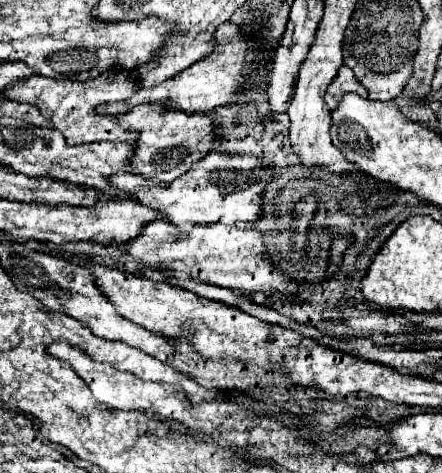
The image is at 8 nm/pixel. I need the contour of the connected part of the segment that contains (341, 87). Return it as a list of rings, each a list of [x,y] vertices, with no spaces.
[[[341,66],[339,72],[337,72],[337,76],[335,76],[335,80],[327,86],[327,92],[325,92],[325,102],[327,102],[327,106],[333,110],[333,108],[339,104],[339,100],[341,100],[341,96],[343,96],[345,92],[355,92],[355,94],[359,94],[361,98],[367,98],[367,90],[355,80],[353,72],[351,72],[347,66]]]

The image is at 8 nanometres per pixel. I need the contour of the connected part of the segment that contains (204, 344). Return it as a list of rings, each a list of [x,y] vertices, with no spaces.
[[[87,264],[87,268],[91,270],[91,274],[95,278],[95,286],[101,288],[101,294],[105,294],[107,300],[111,300],[111,304],[117,308],[117,312],[121,312],[127,320],[147,328],[149,332],[159,334],[159,336],[167,336],[167,338],[186,340],[190,346],[207,359],[241,358],[241,360],[247,360],[247,363],[258,366],[269,363],[269,350],[261,348],[263,320],[259,320],[255,316],[249,316],[249,314],[241,312],[239,308],[231,308],[227,304],[201,298],[201,296],[197,296],[189,290],[167,284],[163,280],[151,280],[143,274],[133,274],[133,272],[125,272],[125,270],[117,270],[117,268],[107,268],[103,264]]]

